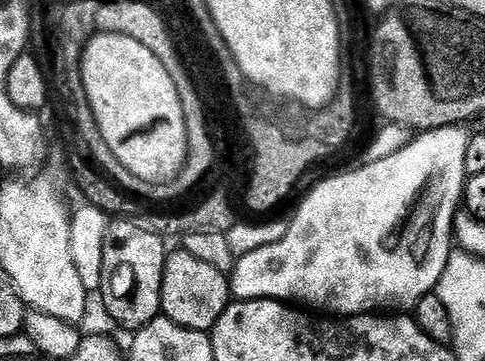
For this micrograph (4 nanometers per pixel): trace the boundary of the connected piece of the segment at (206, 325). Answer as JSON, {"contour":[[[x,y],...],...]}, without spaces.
{"contour":[[[182,247],[177,248],[177,253],[169,252],[165,256],[160,304],[163,316],[187,329],[211,331],[229,304],[230,281],[225,273],[210,267],[210,263],[202,263],[202,259],[190,255]]]}

